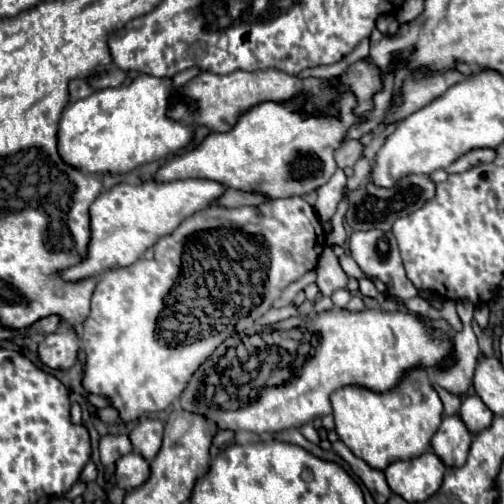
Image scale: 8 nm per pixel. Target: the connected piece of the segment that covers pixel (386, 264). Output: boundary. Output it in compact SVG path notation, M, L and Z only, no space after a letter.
M354 231L350 235L350 255L354 257L354 261L358 263L358 267L372 279L382 281L384 285L388 285L388 289L398 295L400 299L412 299L418 295L418 289L412 285L412 281L406 277L402 259L400 259L400 249L396 243L396 237L392 235L392 231Z

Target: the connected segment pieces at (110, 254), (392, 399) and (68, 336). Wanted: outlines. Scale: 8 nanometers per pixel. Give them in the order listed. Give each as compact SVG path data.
M182 179L172 183L120 183L106 193L100 193L96 201L90 205L90 243L86 257L80 263L60 271L60 279L76 283L82 279L98 277L110 269L132 265L160 237L170 235L182 219L212 205L214 199L222 195L222 191L224 187L216 181Z
M422 365L402 375L386 393L376 393L360 385L340 387L332 393L332 407L338 437L356 457L364 459L374 469L386 469L388 463L396 459L412 459L426 453L444 413L444 405Z
M66 327L64 333L52 333L40 341L38 359L50 369L68 369L76 363L78 347L78 333L72 327Z

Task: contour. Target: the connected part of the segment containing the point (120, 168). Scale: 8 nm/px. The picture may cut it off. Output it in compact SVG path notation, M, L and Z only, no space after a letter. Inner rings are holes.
M142 75L132 81L132 85L122 85L116 89L102 89L92 93L86 99L70 103L62 111L62 119L58 123L58 153L74 169L96 173L96 175L124 175L136 169L138 165L164 159L166 155L174 155L178 149L186 147L192 141L192 125L182 125L180 121L172 121L166 117L166 109L172 101L174 87L170 79L158 79L150 75Z

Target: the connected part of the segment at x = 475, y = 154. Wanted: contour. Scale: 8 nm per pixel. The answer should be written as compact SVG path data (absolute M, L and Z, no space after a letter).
M472 149L472 151L464 153L460 159L456 159L456 161L446 169L446 173L462 173L462 171L470 169L472 165L490 163L494 157L496 157L496 151L494 151L494 149Z

